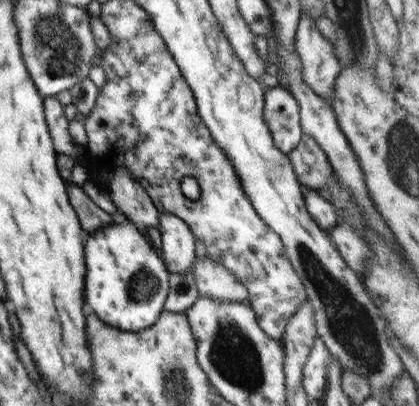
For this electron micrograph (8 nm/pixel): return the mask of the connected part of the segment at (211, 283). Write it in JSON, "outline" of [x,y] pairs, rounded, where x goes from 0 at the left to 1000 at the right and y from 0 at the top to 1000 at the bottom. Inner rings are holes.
{"outline":[[[506,631],[465,635],[461,675],[477,729],[535,744],[578,744],[592,732],[587,704]]]}

